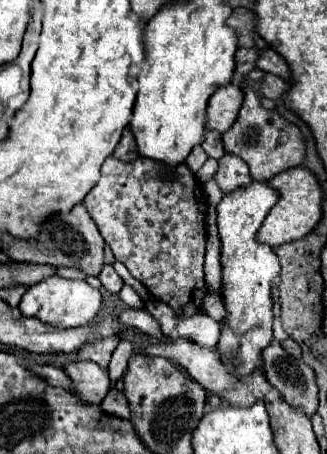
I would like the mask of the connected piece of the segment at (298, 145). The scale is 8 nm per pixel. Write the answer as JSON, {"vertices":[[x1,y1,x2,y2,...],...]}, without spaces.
{"vertices":[[255,82,243,84,245,100,243,100,243,106,241,106,241,116,237,116,233,126,223,134,223,142,225,142,227,154,233,154,233,156,239,156,241,160,245,160,253,180,267,182,275,174,299,166,305,158,305,144,303,144,301,132,295,124,287,122,279,114,265,110,261,106,259,96,255,94,253,86,255,86]]}

